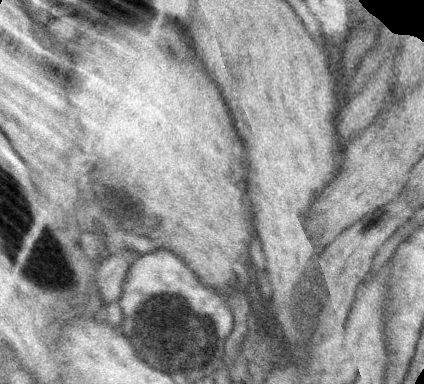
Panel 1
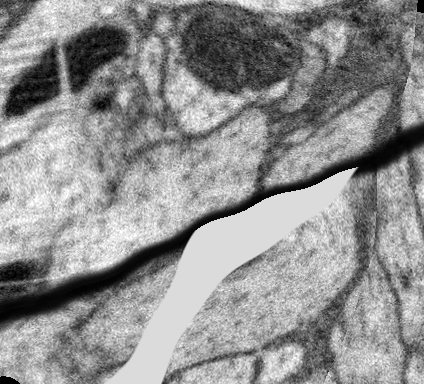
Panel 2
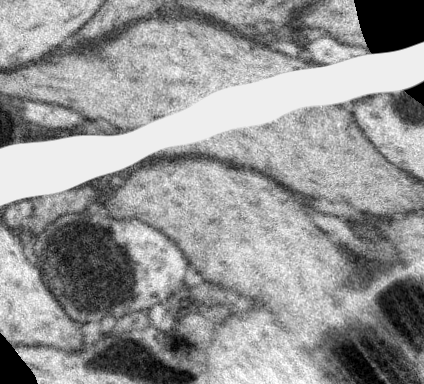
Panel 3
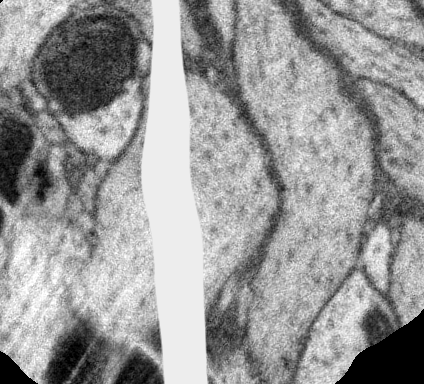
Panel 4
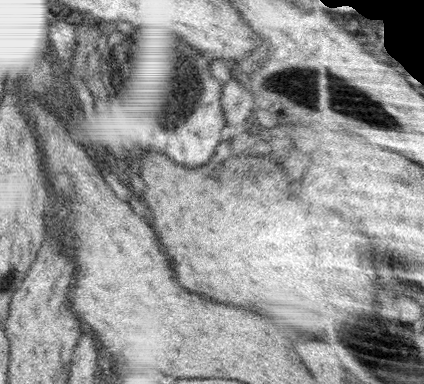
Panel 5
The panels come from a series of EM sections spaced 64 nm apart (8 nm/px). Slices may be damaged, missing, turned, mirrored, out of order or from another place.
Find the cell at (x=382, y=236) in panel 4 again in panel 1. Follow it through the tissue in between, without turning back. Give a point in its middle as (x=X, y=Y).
(x=326, y=0)

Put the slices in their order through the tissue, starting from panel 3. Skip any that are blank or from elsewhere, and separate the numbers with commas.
3, 4, 2, 5, 1

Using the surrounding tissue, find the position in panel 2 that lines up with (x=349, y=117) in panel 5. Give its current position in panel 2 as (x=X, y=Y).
(x=43, y=104)

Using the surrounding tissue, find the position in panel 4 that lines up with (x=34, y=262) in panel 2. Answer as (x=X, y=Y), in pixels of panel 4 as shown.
(x=67, y=343)

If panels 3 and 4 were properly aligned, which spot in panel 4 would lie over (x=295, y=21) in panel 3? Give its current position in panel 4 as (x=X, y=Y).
(x=408, y=197)

